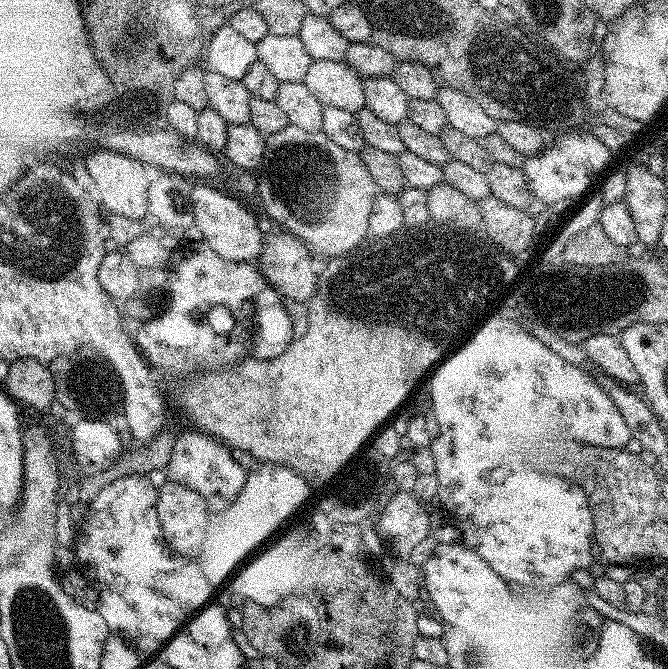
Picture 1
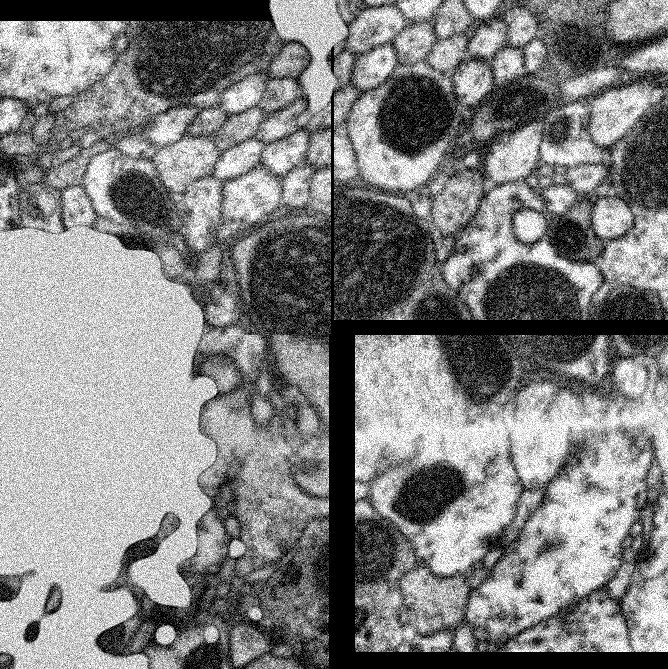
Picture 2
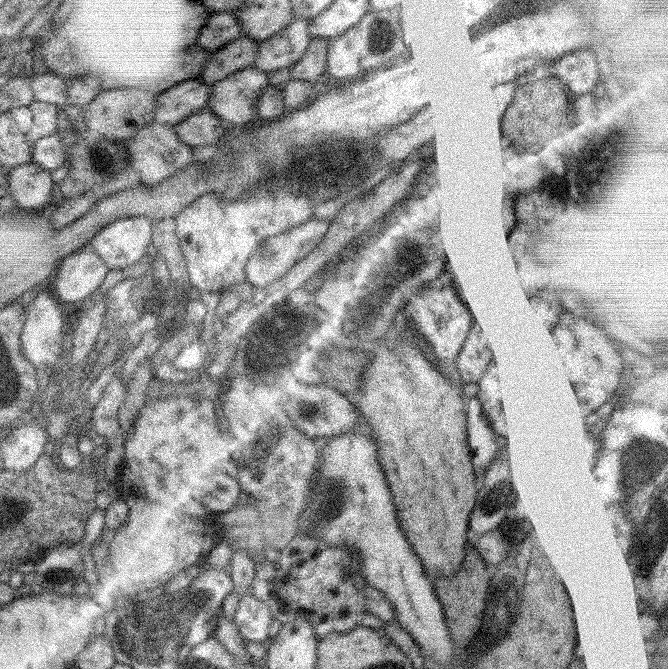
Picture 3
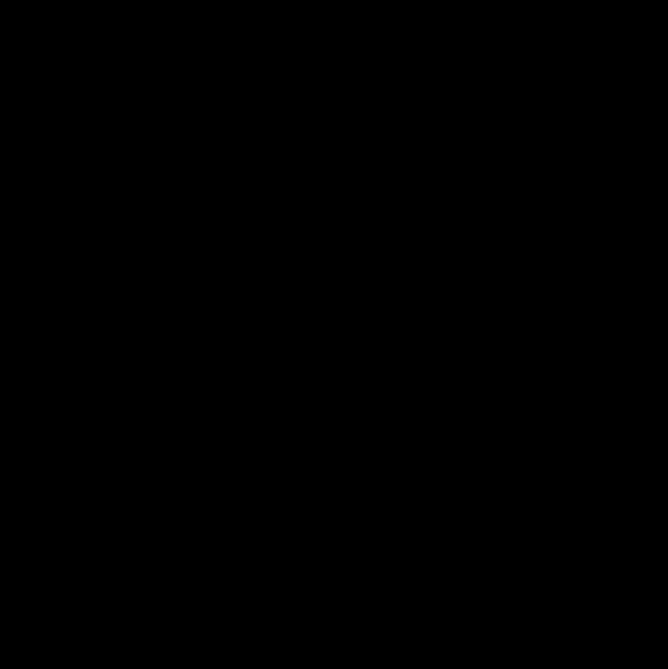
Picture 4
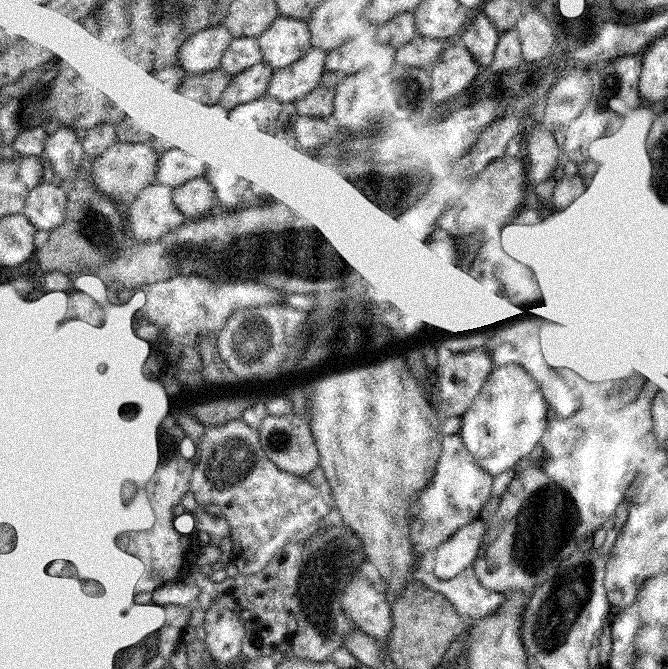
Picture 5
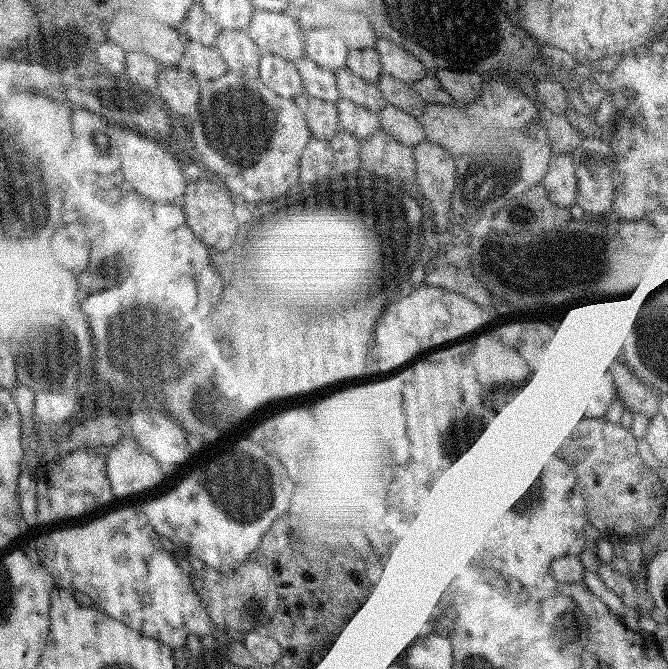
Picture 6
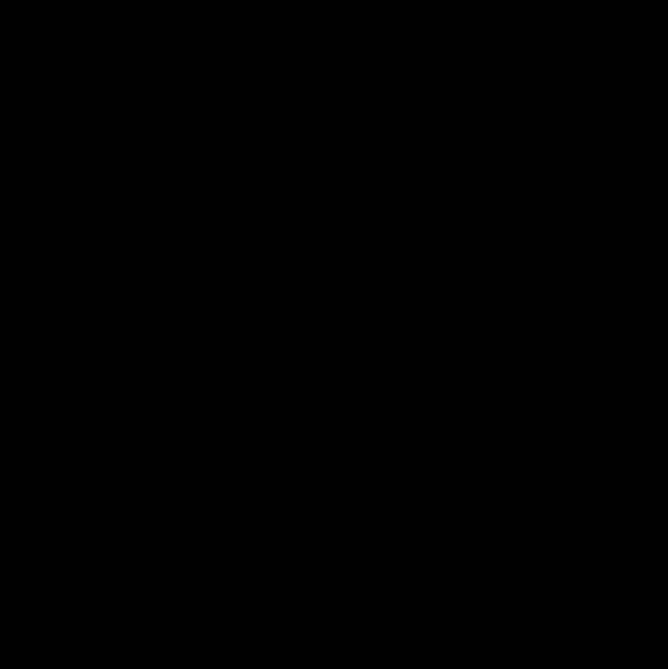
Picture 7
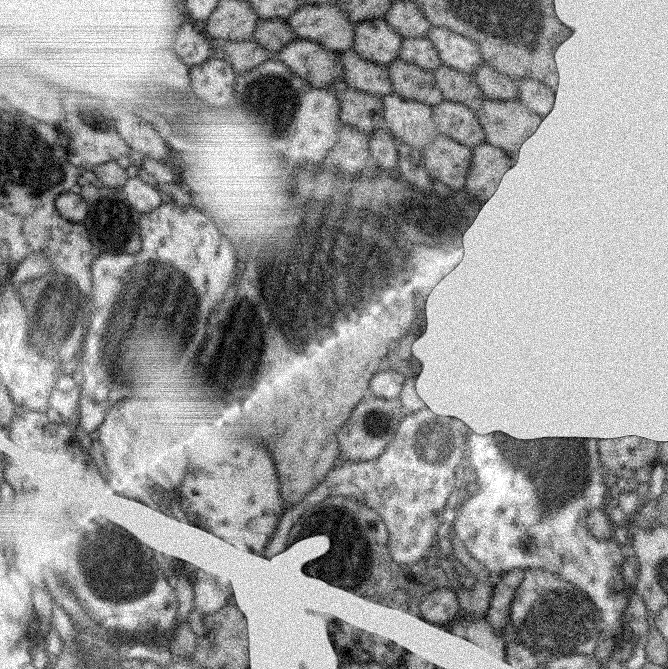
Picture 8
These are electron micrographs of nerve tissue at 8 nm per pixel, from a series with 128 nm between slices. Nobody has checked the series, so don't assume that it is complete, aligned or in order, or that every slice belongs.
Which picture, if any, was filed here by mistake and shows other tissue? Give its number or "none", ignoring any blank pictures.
none

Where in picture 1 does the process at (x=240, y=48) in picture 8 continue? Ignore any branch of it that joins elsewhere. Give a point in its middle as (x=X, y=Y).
(x=266, y=118)

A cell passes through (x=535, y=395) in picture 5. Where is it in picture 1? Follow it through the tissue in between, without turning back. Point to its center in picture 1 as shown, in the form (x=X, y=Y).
(x=184, y=518)

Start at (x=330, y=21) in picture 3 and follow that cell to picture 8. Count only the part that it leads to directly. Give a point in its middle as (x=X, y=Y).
(x=320, y=69)

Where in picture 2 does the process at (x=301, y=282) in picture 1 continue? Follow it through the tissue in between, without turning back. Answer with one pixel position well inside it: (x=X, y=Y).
(x=453, y=208)

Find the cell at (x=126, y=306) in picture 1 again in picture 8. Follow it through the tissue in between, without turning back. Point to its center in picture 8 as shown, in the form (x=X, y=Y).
(x=111, y=218)

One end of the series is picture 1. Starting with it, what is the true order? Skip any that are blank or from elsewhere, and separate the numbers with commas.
1, 6, 2, 8, 5, 3

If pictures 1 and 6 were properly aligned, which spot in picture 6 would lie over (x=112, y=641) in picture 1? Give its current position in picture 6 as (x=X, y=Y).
(x=59, y=592)

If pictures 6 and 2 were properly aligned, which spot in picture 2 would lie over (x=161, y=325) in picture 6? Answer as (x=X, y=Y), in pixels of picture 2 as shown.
(x=519, y=294)

